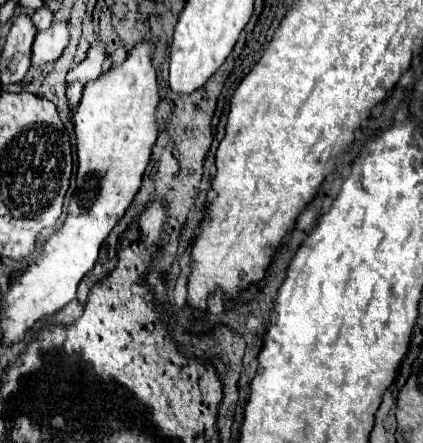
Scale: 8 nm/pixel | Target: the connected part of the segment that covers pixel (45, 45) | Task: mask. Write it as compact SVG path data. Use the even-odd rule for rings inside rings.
M53 23L47 31L35 35L31 65L39 67L49 61L55 61L69 41L69 23Z

